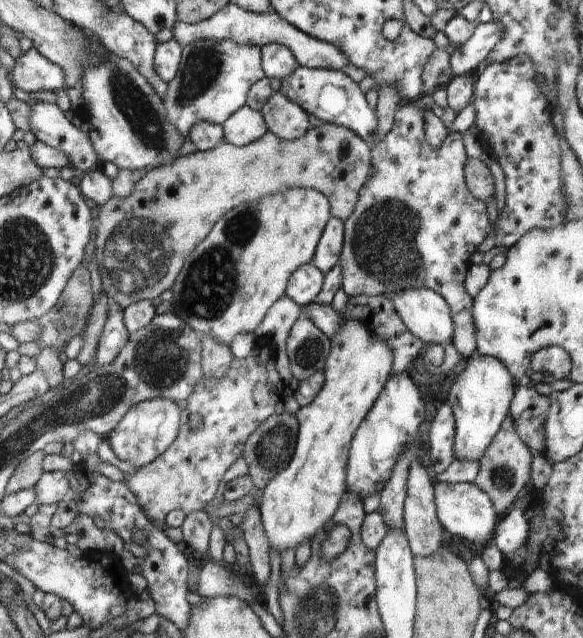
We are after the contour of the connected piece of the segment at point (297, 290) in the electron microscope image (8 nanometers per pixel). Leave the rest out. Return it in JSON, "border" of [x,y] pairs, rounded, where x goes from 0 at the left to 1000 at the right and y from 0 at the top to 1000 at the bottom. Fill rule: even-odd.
{"border":[[[535,411],[511,420],[494,444],[491,461],[509,478],[523,481],[537,475],[556,447],[556,428]]]}

